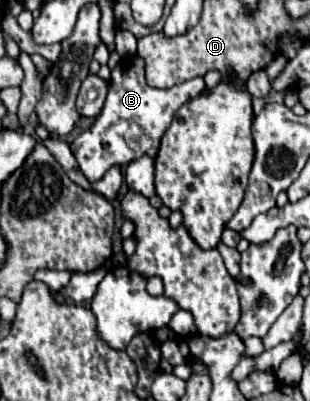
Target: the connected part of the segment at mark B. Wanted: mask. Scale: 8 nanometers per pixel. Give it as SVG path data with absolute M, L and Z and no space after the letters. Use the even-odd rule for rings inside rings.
M140 56L124 58L112 70L112 78L108 82L108 98L106 98L102 112L98 114L98 118L94 120L90 130L84 130L70 144L72 154L76 156L76 160L80 164L80 172L88 180L96 182L112 166L130 164L132 160L136 160L144 154L150 154L154 158L158 152L158 146L160 146L160 138L166 132L166 128L170 126L176 110L182 104L186 104L188 100L192 100L194 96L202 94L204 88L206 88L204 78L192 78L180 86L172 86L166 90L152 88L146 84L146 78L144 78L144 60ZM130 126L132 126L132 132L138 132L138 134L134 134L134 152L132 152L130 142L126 142L126 138L124 138L124 134Z

